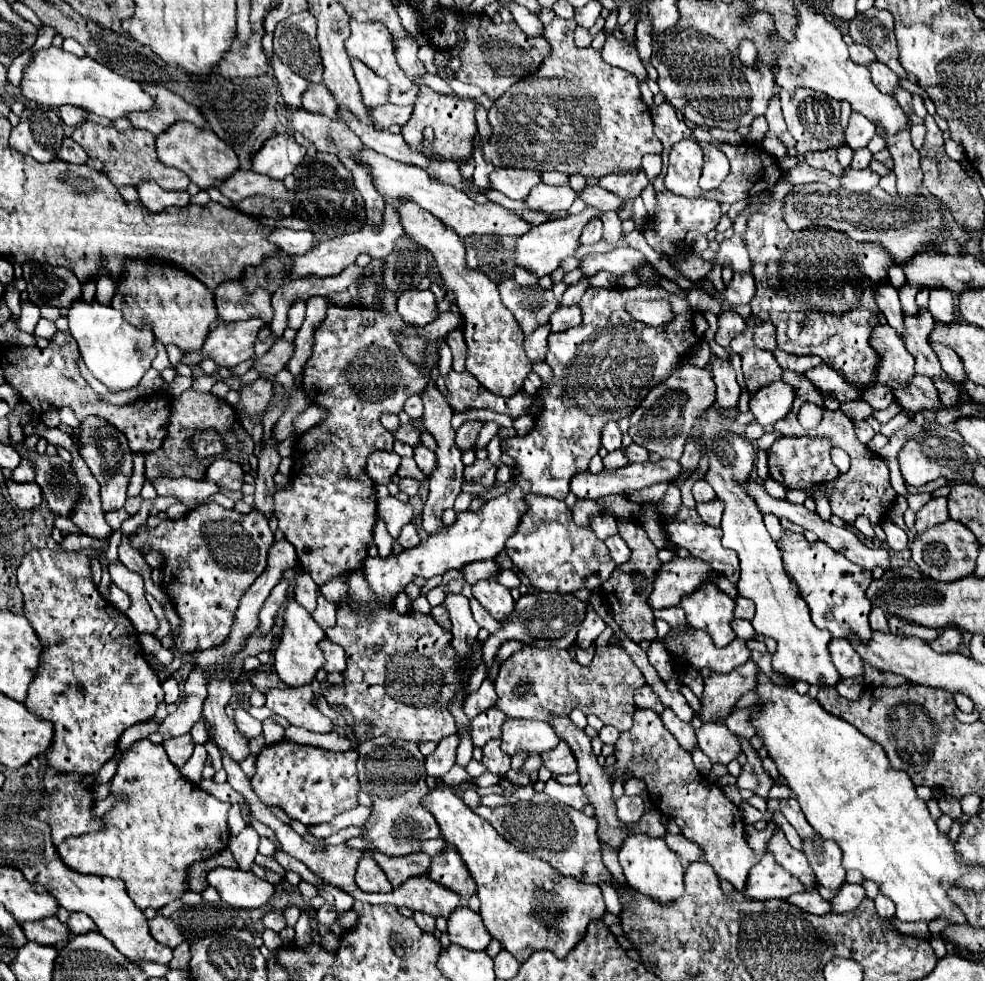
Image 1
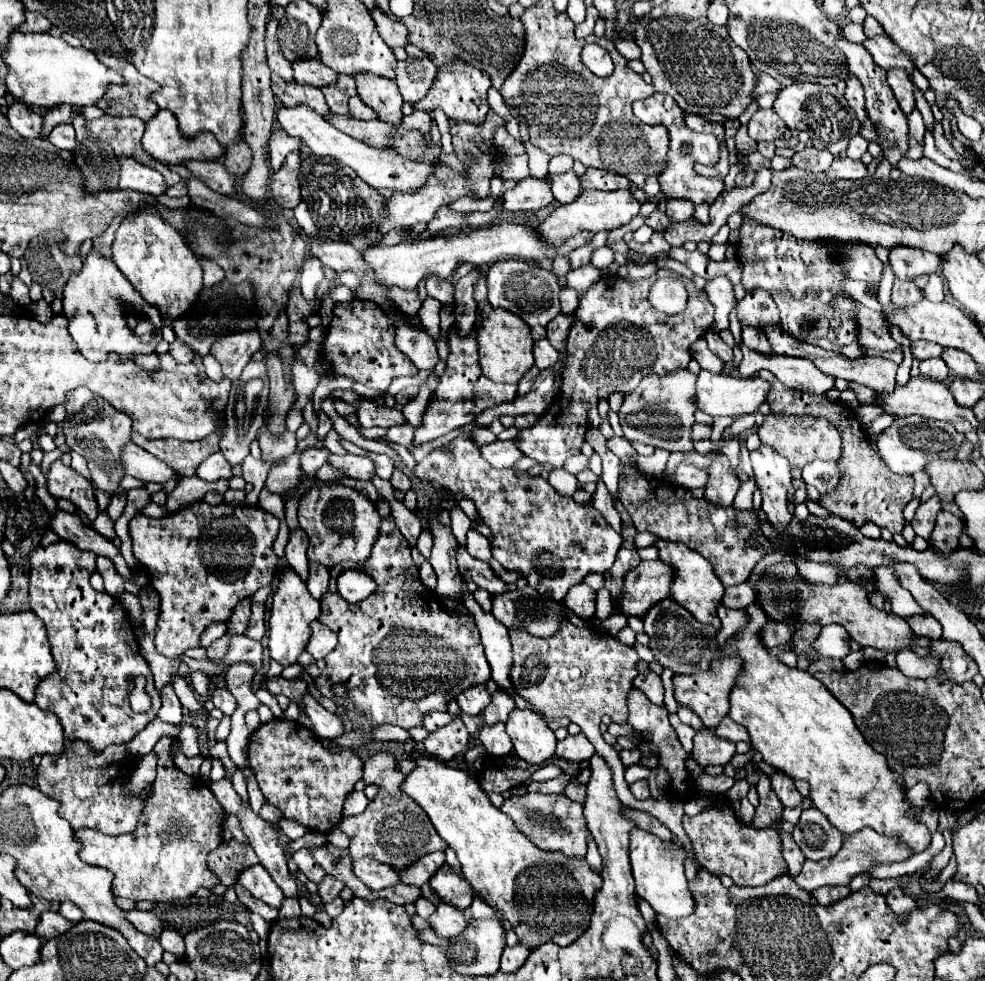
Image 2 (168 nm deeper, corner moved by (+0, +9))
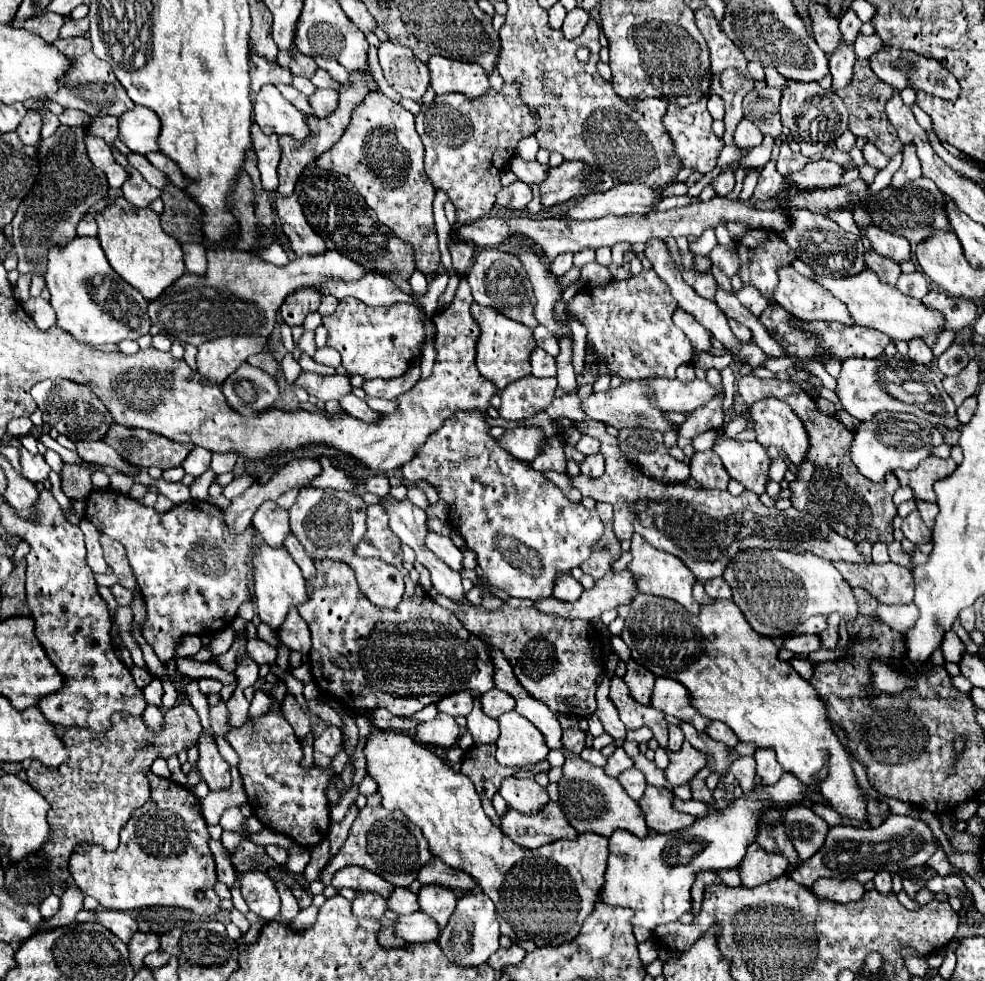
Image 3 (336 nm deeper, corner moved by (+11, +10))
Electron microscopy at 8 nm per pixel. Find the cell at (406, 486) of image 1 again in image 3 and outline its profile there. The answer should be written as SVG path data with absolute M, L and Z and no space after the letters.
M384 473L366 479L366 491L370 491L370 493L376 493L380 497L386 497L390 493L390 489L392 489L390 487L390 481L388 481L388 477Z

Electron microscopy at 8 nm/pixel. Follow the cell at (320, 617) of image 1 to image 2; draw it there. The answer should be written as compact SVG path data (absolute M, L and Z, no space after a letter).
M309 562L309 578L307 578L309 592L315 600L321 600L323 594L329 588L329 568L323 564L311 564Z

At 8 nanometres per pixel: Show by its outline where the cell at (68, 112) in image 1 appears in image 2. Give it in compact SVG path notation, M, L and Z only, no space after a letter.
M59 104L55 108L51 108L45 116L43 116L43 136L41 138L47 138L51 128L55 128L57 124L63 124L63 122L71 122L71 116L73 116L73 108L69 104Z

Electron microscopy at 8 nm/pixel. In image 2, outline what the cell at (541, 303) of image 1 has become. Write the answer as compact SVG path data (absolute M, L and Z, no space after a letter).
M499 260L487 270L487 288L489 288L489 302L495 308L503 308L515 312L515 316L523 318L535 340L545 338L545 328L549 320L559 314L559 286L551 272L539 268L537 262L529 260Z

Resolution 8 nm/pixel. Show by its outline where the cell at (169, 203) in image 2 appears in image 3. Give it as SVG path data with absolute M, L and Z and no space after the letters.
M118 197L112 207L96 215L96 223L98 239L108 263L124 281L138 289L146 301L158 299L176 279L186 273L180 243L162 229L160 215L150 207L138 209L124 197Z

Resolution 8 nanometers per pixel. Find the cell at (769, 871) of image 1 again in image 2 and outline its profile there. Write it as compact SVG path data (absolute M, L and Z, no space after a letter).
M863 828L861 832L853 834L853 836L845 836L843 840L843 848L839 850L837 856L827 858L827 860L819 860L819 862L811 862L805 860L803 870L799 872L799 876L795 876L793 880L805 888L807 892L813 892L815 888L821 886L829 886L829 884L849 884L855 876L859 874L869 874L873 866L877 864L893 864L893 862L903 862L907 858L911 858L913 852L911 848L907 848L907 844L901 844L901 840L895 840L895 836L883 836L877 834L871 828Z

